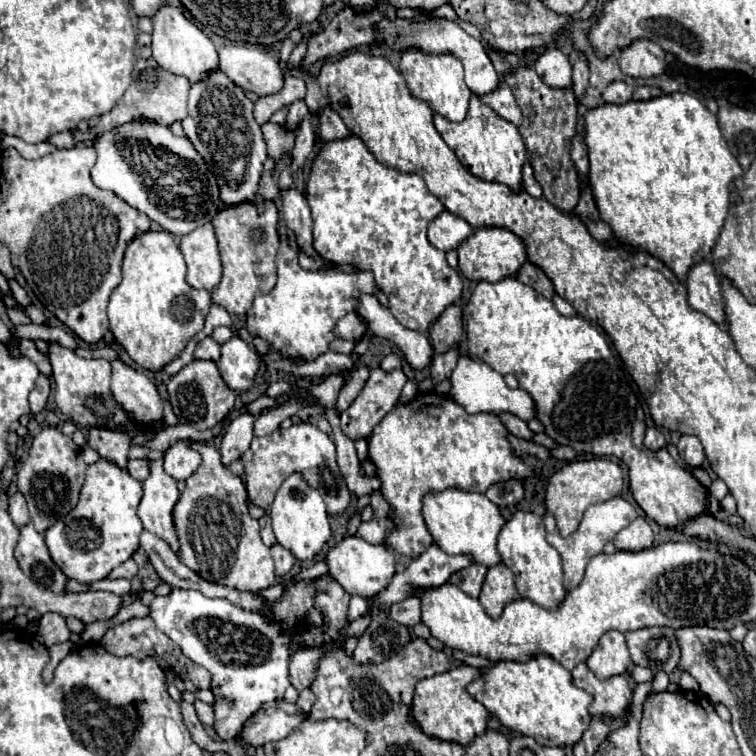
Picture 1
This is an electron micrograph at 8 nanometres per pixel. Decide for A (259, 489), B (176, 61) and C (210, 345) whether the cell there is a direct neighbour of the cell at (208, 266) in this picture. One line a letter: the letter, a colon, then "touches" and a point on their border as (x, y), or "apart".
A: apart
B: apart
C: apart

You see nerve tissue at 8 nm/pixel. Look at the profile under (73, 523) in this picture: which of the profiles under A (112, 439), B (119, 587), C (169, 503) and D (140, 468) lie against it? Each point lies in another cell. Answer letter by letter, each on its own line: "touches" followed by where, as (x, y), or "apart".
A: touches (113, 463)
B: touches (98, 580)
C: touches (138, 506)
D: touches (132, 476)

